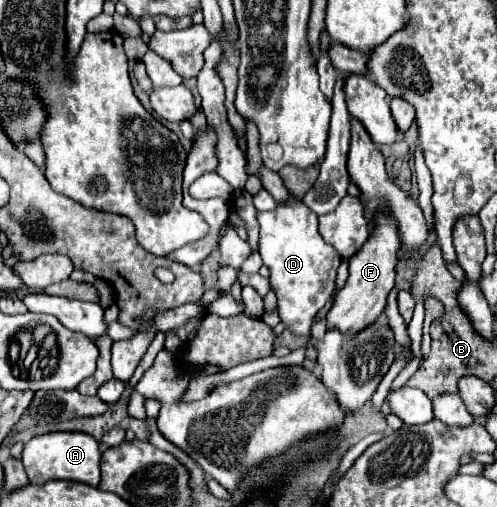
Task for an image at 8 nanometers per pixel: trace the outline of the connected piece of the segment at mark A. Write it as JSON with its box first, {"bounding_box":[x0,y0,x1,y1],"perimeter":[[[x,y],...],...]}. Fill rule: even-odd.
{"bounding_box":[21,431,101,487],"perimeter":[[[57,431],[57,433],[37,435],[25,443],[21,461],[23,461],[23,467],[29,475],[29,483],[45,483],[49,479],[65,479],[65,481],[79,481],[79,483],[87,483],[87,485],[97,487],[101,481],[99,441],[95,441],[87,433]]]}

